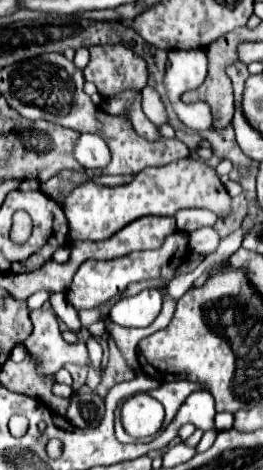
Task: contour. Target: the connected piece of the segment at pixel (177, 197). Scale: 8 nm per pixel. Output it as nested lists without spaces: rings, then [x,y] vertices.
[[[180,159],[166,167],[148,167],[134,177],[132,183],[110,189],[96,185],[92,181],[76,187],[64,201],[64,211],[70,223],[70,239],[72,241],[98,241],[108,239],[126,223],[146,215],[174,215],[180,209],[202,207],[210,209],[218,217],[226,217],[232,211],[232,199],[228,197],[226,187],[216,177],[214,169],[204,161],[196,159]]]

